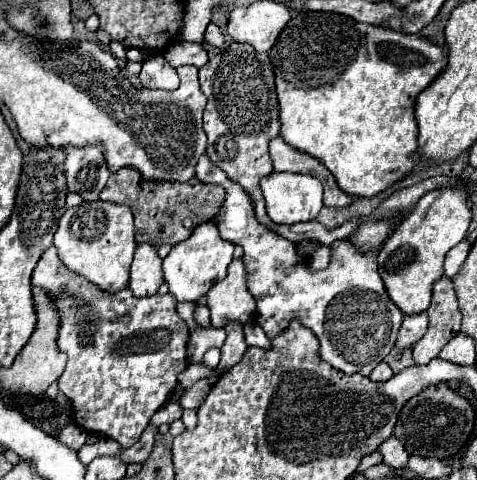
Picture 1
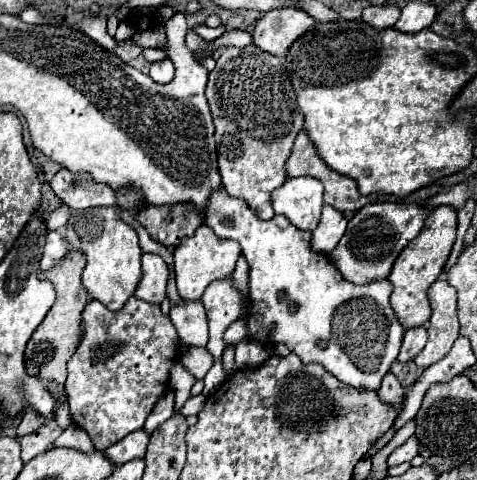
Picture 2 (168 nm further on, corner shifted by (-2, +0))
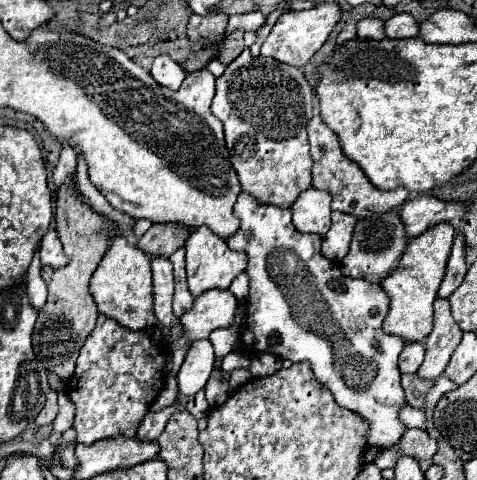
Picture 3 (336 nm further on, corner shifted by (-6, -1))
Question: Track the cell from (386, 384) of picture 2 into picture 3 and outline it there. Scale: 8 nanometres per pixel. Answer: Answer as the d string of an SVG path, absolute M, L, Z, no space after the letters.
M405 405L403 411L399 411L399 413L401 413L401 419L403 419L403 423L405 423L407 427L427 431L427 419L425 419L425 413L423 413L423 411L413 409L411 405Z

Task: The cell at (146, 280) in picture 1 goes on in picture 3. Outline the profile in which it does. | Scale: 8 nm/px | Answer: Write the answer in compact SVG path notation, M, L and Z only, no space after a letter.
M167 257L163 259L151 259L151 271L153 271L153 297L155 297L155 315L157 319L171 327L177 323L177 317L171 309L173 301L173 267Z

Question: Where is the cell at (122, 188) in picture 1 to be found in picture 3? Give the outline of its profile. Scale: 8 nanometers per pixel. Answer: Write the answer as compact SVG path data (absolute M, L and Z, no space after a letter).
M153 225L137 243L137 247L151 257L169 257L183 241L189 237L189 231L179 225Z

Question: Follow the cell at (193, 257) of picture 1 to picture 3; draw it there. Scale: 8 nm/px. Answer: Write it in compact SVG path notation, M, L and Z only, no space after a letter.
M209 227L195 229L185 241L185 249L187 249L187 283L193 297L209 289L229 289L231 281L247 265L247 255L241 255L239 251L231 251L227 243L221 237L217 237Z

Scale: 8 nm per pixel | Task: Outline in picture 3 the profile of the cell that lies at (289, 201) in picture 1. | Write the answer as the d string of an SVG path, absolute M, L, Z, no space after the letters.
M307 189L293 203L293 223L303 233L325 235L331 227L331 193Z

